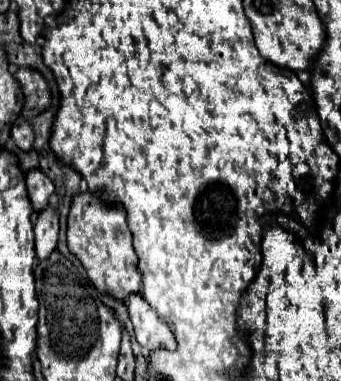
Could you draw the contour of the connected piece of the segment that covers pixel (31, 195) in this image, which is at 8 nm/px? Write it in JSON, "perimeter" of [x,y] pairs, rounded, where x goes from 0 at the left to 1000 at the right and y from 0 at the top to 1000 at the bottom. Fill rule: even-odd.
{"perimeter":[[[94,444],[76,454],[76,501],[100,559],[117,559],[129,543],[141,543],[141,522],[158,507],[158,486],[117,444]]]}

